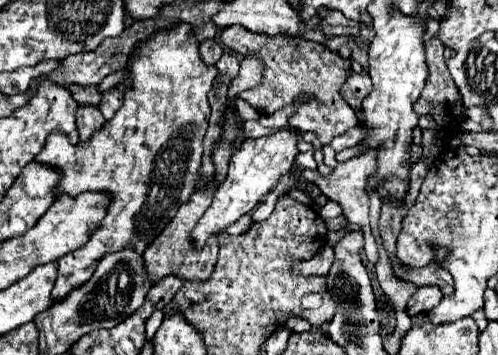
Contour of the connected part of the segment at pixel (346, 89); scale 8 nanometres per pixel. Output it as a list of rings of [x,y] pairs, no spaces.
[[[350,69],[346,81],[344,81],[342,89],[340,89],[340,93],[342,93],[344,101],[346,101],[352,109],[358,111],[358,109],[360,109],[358,105],[360,105],[362,99],[370,93],[370,89],[372,89],[372,81],[370,81],[368,73],[366,73],[366,71],[354,73],[354,71]]]

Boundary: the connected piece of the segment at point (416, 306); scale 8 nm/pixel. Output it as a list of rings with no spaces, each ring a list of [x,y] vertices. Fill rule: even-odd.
[[[426,285],[426,287],[420,287],[408,301],[406,305],[406,313],[410,317],[414,315],[420,315],[420,313],[428,313],[434,305],[438,305],[442,299],[442,291],[434,285]]]

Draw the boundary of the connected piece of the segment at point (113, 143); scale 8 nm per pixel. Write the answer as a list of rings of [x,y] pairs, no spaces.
[[[180,23],[172,27],[170,31],[160,31],[146,43],[142,43],[136,53],[132,55],[132,67],[128,73],[128,79],[132,79],[134,87],[126,91],[124,105],[120,111],[100,129],[94,133],[94,137],[88,143],[78,143],[76,147],[68,141],[66,135],[52,133],[34,161],[42,165],[56,167],[60,173],[60,181],[56,187],[56,197],[62,193],[76,197],[78,193],[84,191],[104,191],[112,197],[106,217],[102,219],[100,227],[92,233],[90,243],[84,247],[76,249],[74,253],[68,253],[60,257],[58,263],[58,277],[56,285],[52,289],[54,301],[64,299],[74,287],[80,287],[86,283],[94,269],[98,259],[102,255],[122,251],[126,247],[134,247],[144,253],[144,249],[162,233],[166,223],[176,215],[178,207],[190,199],[194,193],[194,183],[196,183],[196,173],[200,171],[202,165],[202,141],[208,129],[208,117],[210,117],[210,105],[208,105],[208,91],[214,85],[214,79],[218,77],[216,67],[208,67],[202,63],[196,47],[196,37],[192,35],[192,27],[186,23]]]

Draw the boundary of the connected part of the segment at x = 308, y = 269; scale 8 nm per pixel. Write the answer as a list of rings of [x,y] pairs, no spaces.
[[[326,245],[318,255],[314,255],[310,261],[300,261],[294,265],[294,273],[296,275],[328,275],[330,265],[334,261],[334,249],[330,245]]]

